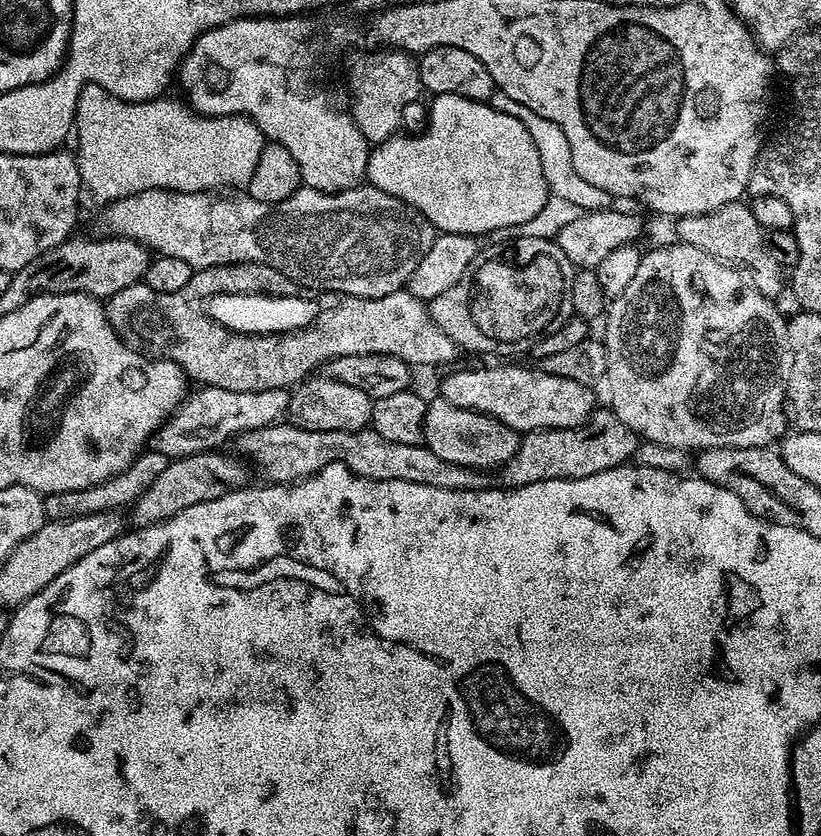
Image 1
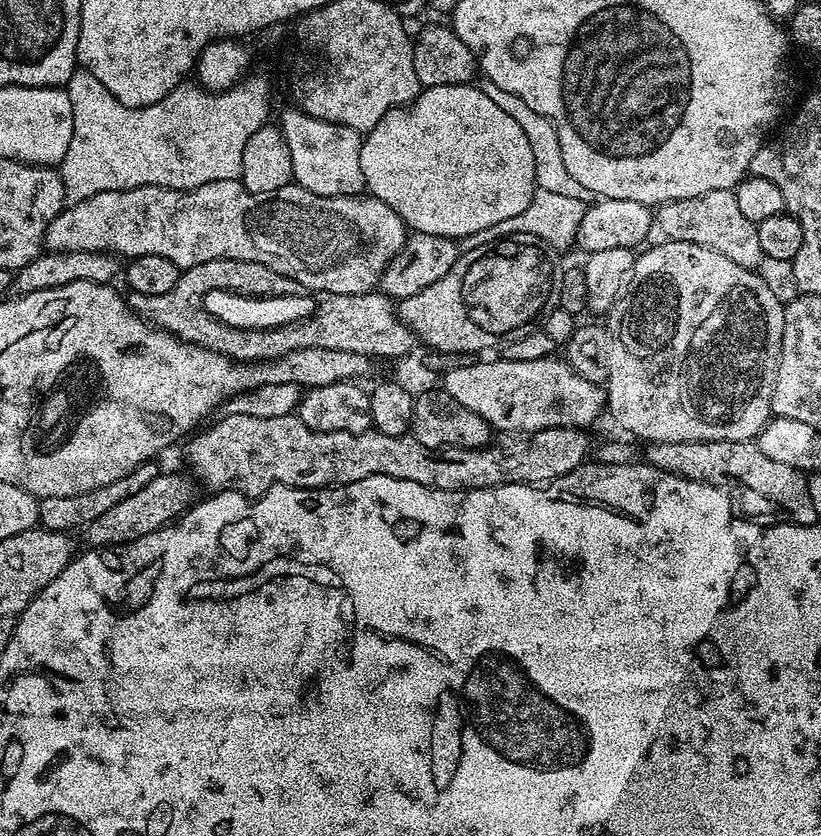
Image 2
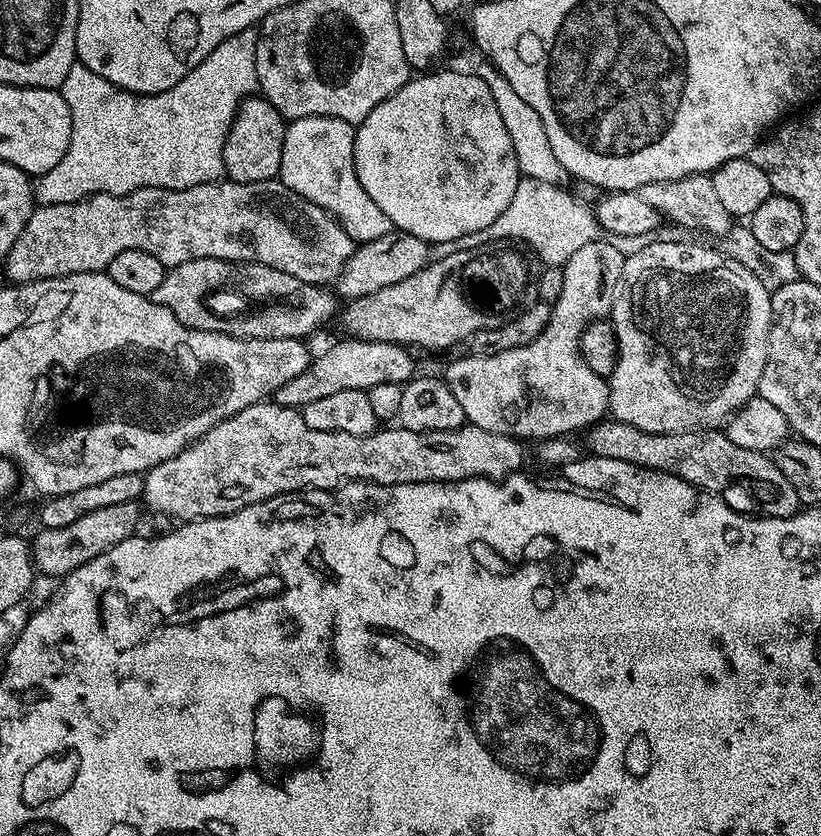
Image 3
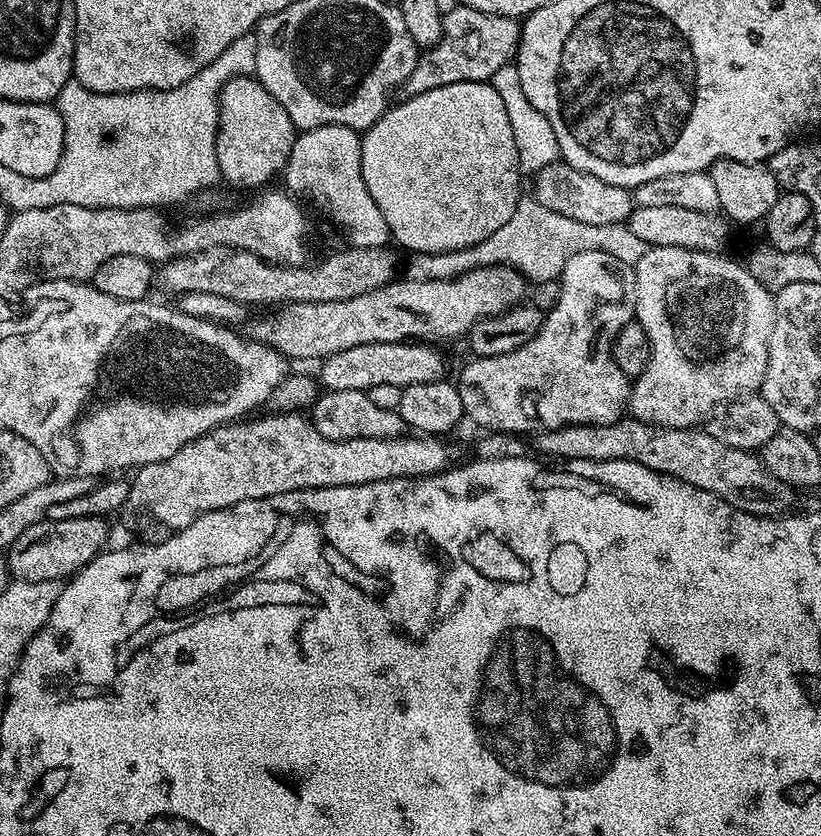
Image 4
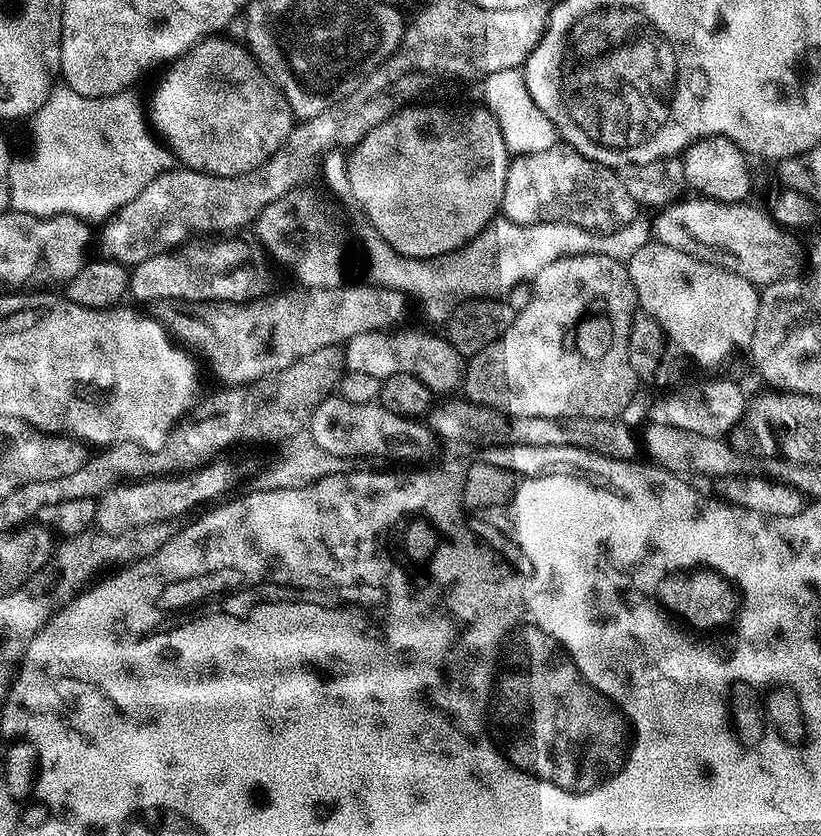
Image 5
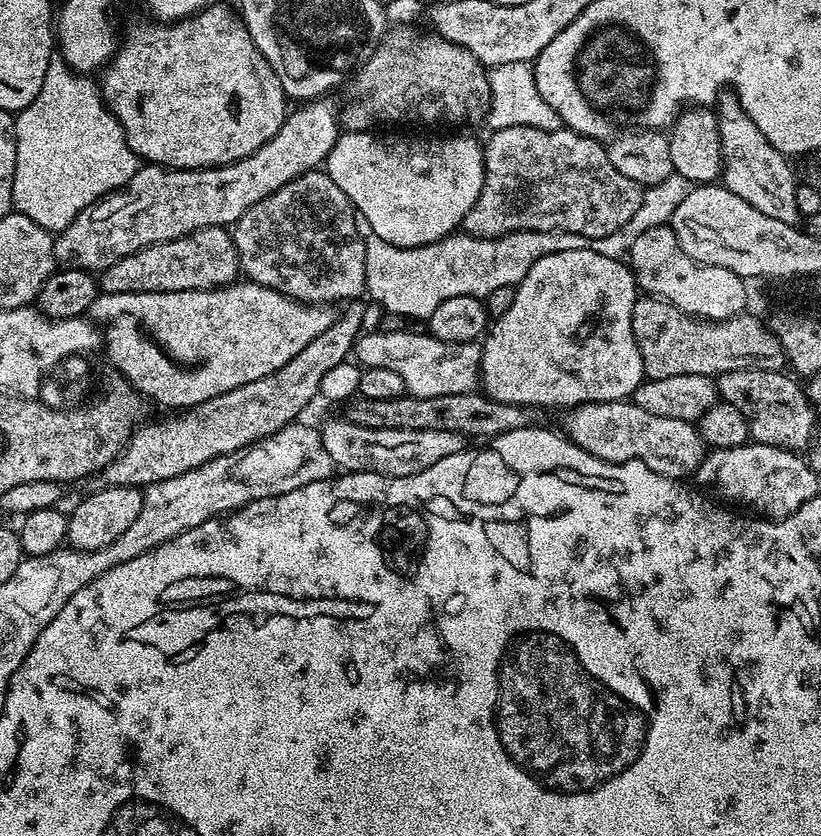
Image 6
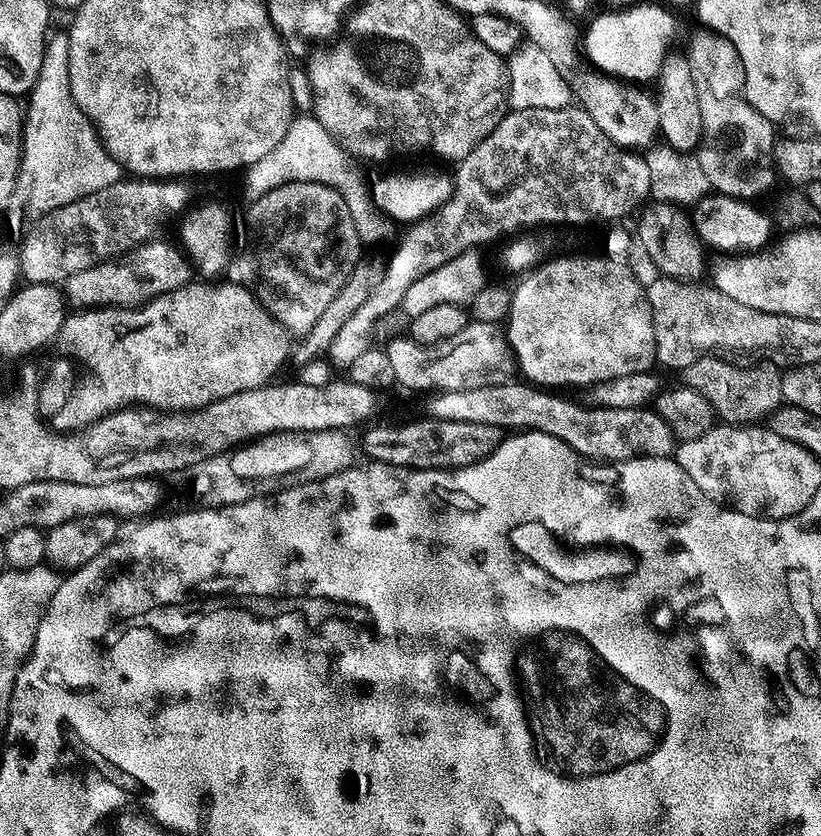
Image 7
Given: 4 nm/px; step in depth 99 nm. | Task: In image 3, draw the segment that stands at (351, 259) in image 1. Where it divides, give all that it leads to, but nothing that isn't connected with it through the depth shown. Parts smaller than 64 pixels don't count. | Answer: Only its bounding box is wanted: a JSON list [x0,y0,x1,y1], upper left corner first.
[6,178,354,286]

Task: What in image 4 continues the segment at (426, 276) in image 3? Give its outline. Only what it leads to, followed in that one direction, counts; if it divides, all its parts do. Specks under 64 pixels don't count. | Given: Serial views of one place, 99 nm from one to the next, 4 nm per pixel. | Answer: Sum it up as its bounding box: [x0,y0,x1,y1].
[250,266,526,362]

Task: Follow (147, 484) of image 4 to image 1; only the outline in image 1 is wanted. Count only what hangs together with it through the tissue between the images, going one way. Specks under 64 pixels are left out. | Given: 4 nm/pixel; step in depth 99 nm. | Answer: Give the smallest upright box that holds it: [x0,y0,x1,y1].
[238,407,638,490]

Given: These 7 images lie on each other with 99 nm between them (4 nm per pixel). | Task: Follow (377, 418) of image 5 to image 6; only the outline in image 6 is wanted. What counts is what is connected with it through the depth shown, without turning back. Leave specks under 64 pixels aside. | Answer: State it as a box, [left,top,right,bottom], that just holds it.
[320,418,465,476]

